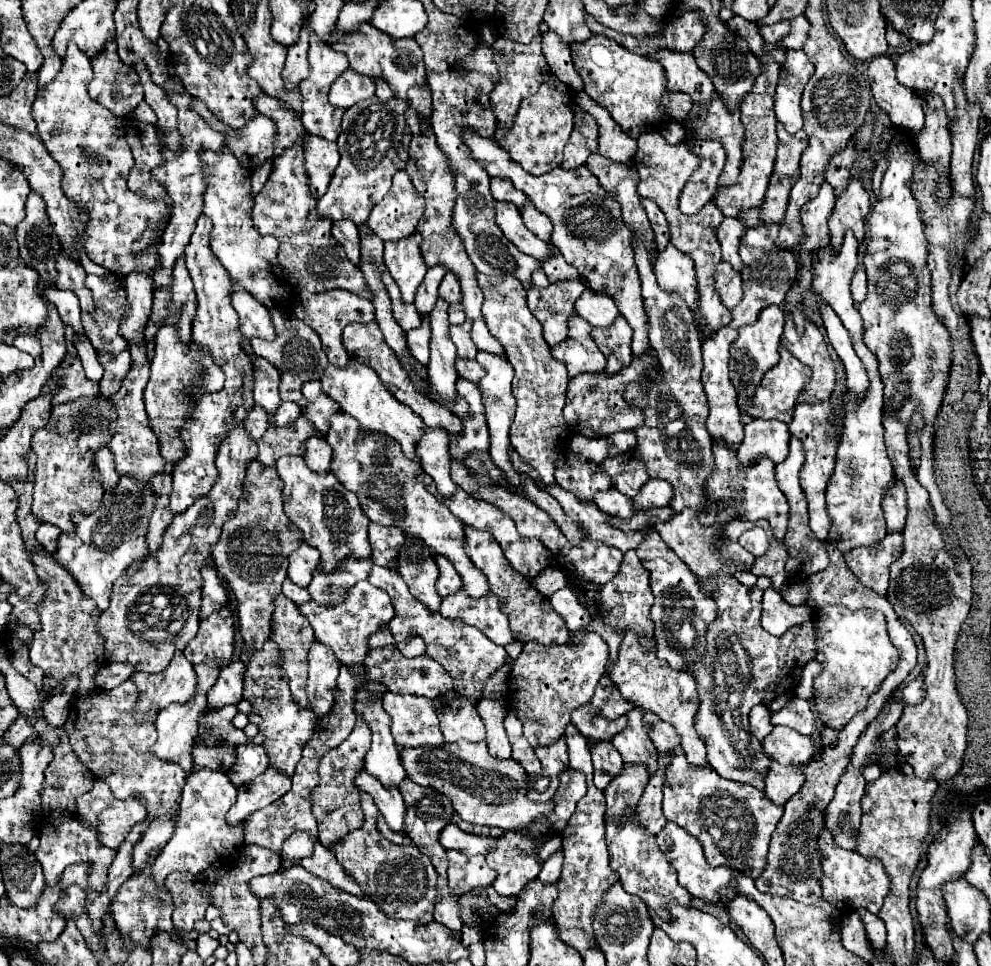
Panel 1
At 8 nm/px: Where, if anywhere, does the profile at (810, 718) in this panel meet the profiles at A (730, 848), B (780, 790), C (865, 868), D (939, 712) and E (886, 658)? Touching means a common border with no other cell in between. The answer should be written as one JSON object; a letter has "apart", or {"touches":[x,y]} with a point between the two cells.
{"A":"apart","B":"apart","C":"apart","D":"apart","E":{"touches":[815,709]}}

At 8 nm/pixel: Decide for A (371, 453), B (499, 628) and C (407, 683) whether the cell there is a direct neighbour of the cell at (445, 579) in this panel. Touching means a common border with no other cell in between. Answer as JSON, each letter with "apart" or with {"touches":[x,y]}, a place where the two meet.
{"A":{"touches":[452,565]},"B":{"touches":[452,593]},"C":"apart"}

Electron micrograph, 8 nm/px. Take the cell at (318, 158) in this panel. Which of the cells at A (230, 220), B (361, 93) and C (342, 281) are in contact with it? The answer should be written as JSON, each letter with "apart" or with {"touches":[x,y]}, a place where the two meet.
{"A":"apart","B":"apart","C":{"touches":[305,171]}}

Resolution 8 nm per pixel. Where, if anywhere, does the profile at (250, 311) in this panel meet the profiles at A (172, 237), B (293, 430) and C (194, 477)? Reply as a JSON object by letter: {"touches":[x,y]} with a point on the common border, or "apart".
{"A":"apart","B":"apart","C":{"touches":[235,311]}}

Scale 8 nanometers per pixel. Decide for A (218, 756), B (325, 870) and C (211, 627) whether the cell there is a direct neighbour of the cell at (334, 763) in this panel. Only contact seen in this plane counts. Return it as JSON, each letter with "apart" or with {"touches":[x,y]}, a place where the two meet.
{"A":"apart","B":{"touches":[324,846]},"C":"apart"}

